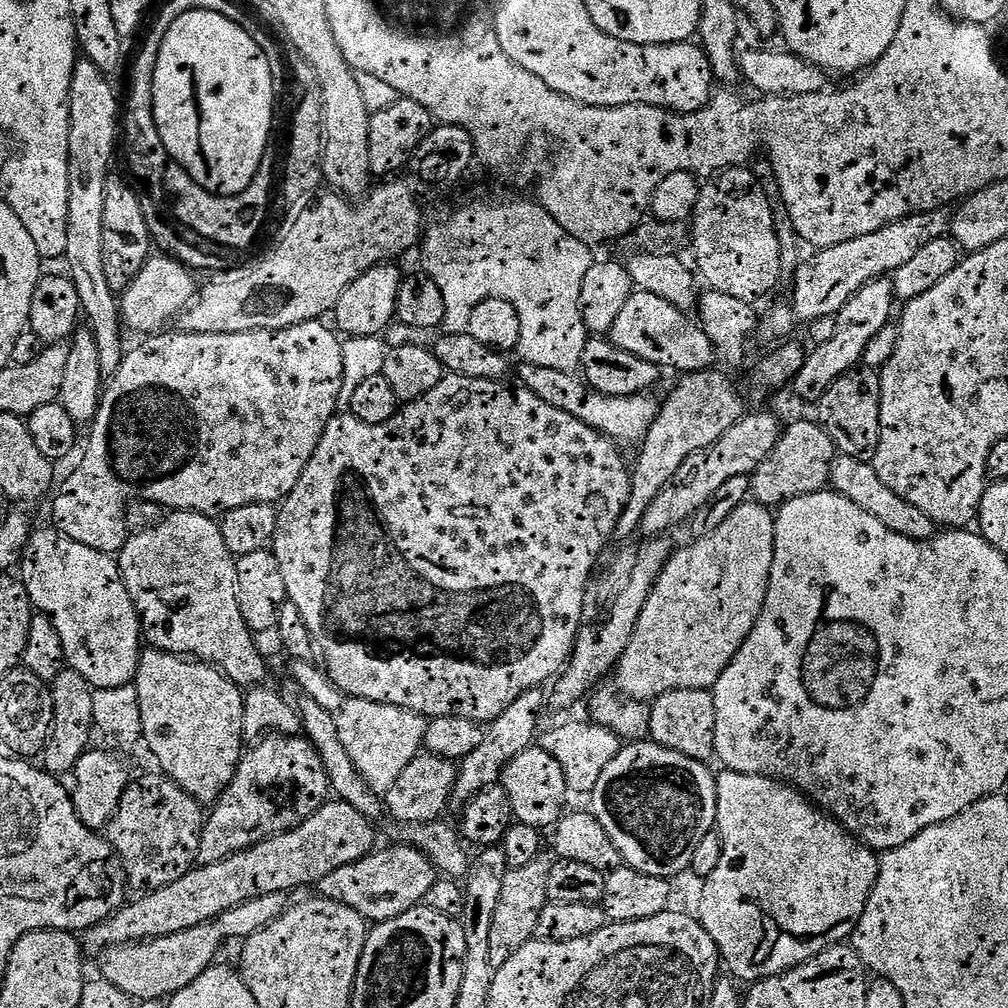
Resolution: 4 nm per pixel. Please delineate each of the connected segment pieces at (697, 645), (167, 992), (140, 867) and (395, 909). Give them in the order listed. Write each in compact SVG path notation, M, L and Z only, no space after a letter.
M744 502L740 507L733 510L728 518L713 533L706 533L696 538L693 544L688 544L685 548L677 547L665 563L664 569L656 579L656 583L646 598L646 604L642 608L641 617L638 618L637 628L633 637L630 638L629 645L626 646L619 663L614 669L616 684L620 687L620 692L624 696L629 696L632 700L645 700L651 702L667 692L678 692L680 690L698 690L699 692L711 690L716 685L722 670L726 670L728 663L738 654L738 650L746 642L746 638L754 630L756 620L760 616L760 611L764 605L764 593L768 586L768 572L772 568L772 533L774 531L774 516L763 504L755 502Z
M283 892L266 894L185 932L159 936L156 940L146 940L119 948L109 948L102 956L103 979L123 990L125 997L133 996L137 1002L171 997L173 992L182 990L187 984L194 982L194 978L198 978L206 969L217 963L216 955L227 940L238 941L239 932L245 932L248 937L253 936L254 933L261 932L266 926L274 923L276 917L285 911L284 900L286 896Z
M155 774L156 776L144 776L141 780L133 779L127 790L122 794L122 802L118 806L118 810L112 816L112 821L109 822L106 829L106 839L108 843L114 849L115 855L120 857L120 862L124 866L125 873L129 877L132 876L140 884L145 884L145 889L155 890L166 886L170 882L174 882L178 878L182 878L187 872L192 871L193 868L197 867L200 858L200 839L202 838L202 830L204 829L204 822L206 819L206 812L203 808L201 801L194 799L189 792L185 792L184 789L179 788L173 780L168 779L163 774Z
M407 846L391 847L384 848L381 852L373 850L358 862L354 862L350 866L342 866L338 870L334 870L334 874L326 874L326 878L322 878L319 882L319 895L325 900L333 900L339 904L350 906L359 916L363 916L369 922L393 920L401 916L406 910L417 907L427 892L437 883L437 873L434 871L431 861L418 849Z

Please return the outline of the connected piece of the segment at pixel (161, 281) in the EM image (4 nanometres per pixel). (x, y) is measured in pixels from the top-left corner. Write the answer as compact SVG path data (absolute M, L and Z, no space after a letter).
M163 254L153 255L131 284L119 297L119 314L123 327L129 332L156 334L165 327L167 320L175 321L197 295L197 285L192 285L193 273L177 259Z

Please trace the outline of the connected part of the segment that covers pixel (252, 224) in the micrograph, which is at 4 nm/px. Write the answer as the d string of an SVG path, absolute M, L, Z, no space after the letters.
M265 158L265 160L258 166L258 174L254 174L254 178L250 182L250 186L246 186L246 190L242 190L242 194L240 196L215 196L213 192L207 192L204 188L199 188L194 181L192 181L192 177L188 176L187 173L184 172L184 168L182 165L175 162L168 162L165 167L162 169L162 175L164 175L164 184L168 187L168 192L172 195L172 208L176 211L176 220L181 224L184 228L189 228L190 231L193 232L194 235L197 236L200 240L205 240L208 244L217 244L217 249L226 250L222 248L248 248L252 243L256 240L256 235L260 232L260 227L264 224L264 219L268 216L268 203L272 200L272 164L271 159Z

